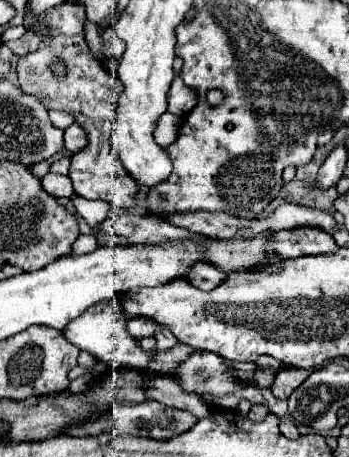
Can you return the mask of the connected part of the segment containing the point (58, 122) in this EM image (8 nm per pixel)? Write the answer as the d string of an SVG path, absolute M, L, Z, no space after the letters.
M50 112L50 120L54 122L54 126L56 128L68 128L70 124L74 124L74 118L72 118L74 114L70 114L70 112Z

